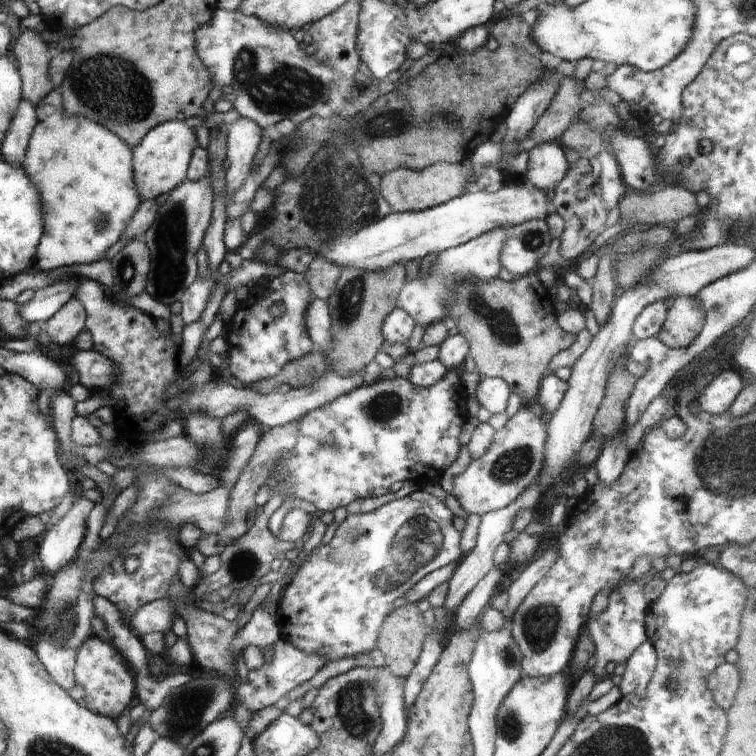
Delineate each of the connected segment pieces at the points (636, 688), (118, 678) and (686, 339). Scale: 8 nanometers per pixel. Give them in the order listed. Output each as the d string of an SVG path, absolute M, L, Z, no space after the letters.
M643 641L624 664L624 674L621 675L622 680L618 685L620 693L622 695L637 695L638 692L644 692L656 664L656 652L652 644L649 641Z
M95 636L89 637L77 650L73 669L75 684L82 686L86 693L81 699L84 707L116 721L137 700L135 681L128 670L129 666L115 648Z
M678 296L667 310L667 318L658 338L672 349L687 348L698 337L705 322L705 314L694 297Z

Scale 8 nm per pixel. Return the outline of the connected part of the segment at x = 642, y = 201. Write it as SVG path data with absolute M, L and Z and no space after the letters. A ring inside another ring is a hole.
M666 186L657 192L636 193L627 188L626 194L617 205L620 209L620 225L622 232L644 229L652 225L675 225L689 216L698 217L702 212L698 207L697 194L684 189L682 186Z

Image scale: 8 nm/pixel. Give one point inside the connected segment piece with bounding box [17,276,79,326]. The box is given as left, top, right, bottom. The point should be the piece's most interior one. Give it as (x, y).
(47, 301)

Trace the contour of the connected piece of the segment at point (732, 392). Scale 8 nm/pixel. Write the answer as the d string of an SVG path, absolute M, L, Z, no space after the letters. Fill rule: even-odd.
M728 366L726 370L721 370L696 400L704 413L721 415L730 409L742 390L741 376L737 372L732 372Z

